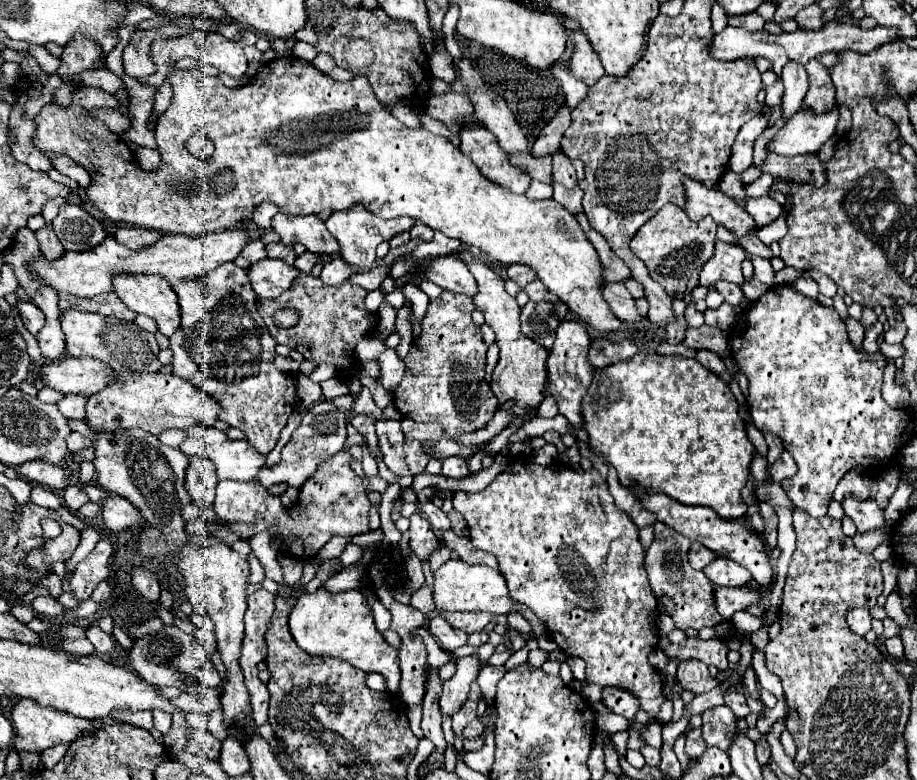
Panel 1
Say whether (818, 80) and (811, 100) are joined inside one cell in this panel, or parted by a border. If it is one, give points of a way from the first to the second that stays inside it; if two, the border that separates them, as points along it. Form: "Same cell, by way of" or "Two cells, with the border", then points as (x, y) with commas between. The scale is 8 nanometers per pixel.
Same cell, by way of (813, 90)

